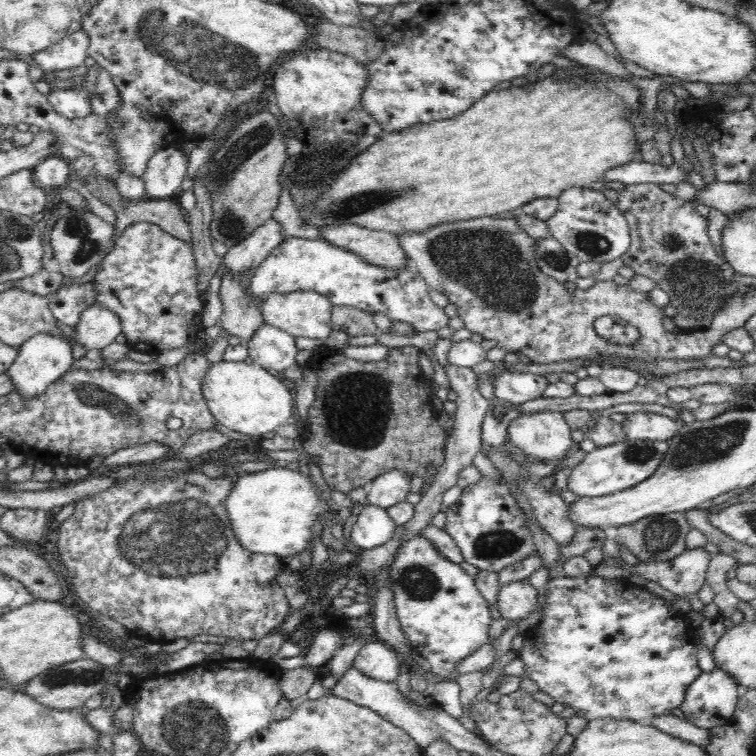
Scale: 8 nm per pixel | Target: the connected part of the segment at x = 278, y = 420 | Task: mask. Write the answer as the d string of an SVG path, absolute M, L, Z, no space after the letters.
M246 361L210 363L202 383L202 394L212 416L234 432L263 436L292 422L294 397L280 375Z

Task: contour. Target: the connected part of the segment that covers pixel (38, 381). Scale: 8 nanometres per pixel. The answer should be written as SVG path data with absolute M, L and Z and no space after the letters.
M36 334L23 342L19 346L14 362L7 368L8 376L13 382L13 390L22 396L34 398L34 396L44 392L50 384L54 384L58 378L64 376L75 360L70 344L70 339L51 334Z

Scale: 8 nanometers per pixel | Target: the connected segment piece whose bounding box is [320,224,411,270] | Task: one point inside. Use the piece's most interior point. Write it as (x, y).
(380, 248)

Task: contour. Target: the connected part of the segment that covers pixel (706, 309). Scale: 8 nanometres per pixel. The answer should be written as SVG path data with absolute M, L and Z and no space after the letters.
M651 183L626 185L626 188L619 193L619 198L616 201L617 208L628 221L631 235L631 246L629 247L629 250L621 256L623 265L628 266L628 268L632 268L636 275L644 275L651 278L655 282L656 288L662 288L664 292L667 292L668 298L671 299L670 304L673 307L680 306L680 310L684 310L684 314L688 314L688 318L709 319L710 321L714 321L716 313L727 306L727 303L737 294L736 292L752 292L752 290L754 290L754 286L752 285L738 287L738 284L734 281L736 271L726 260L723 261L716 253L716 248L714 248L714 244L712 244L710 236L708 236L707 220L696 212L696 207L692 204L692 202L676 198L672 194L668 194L661 190L660 185L654 185Z

